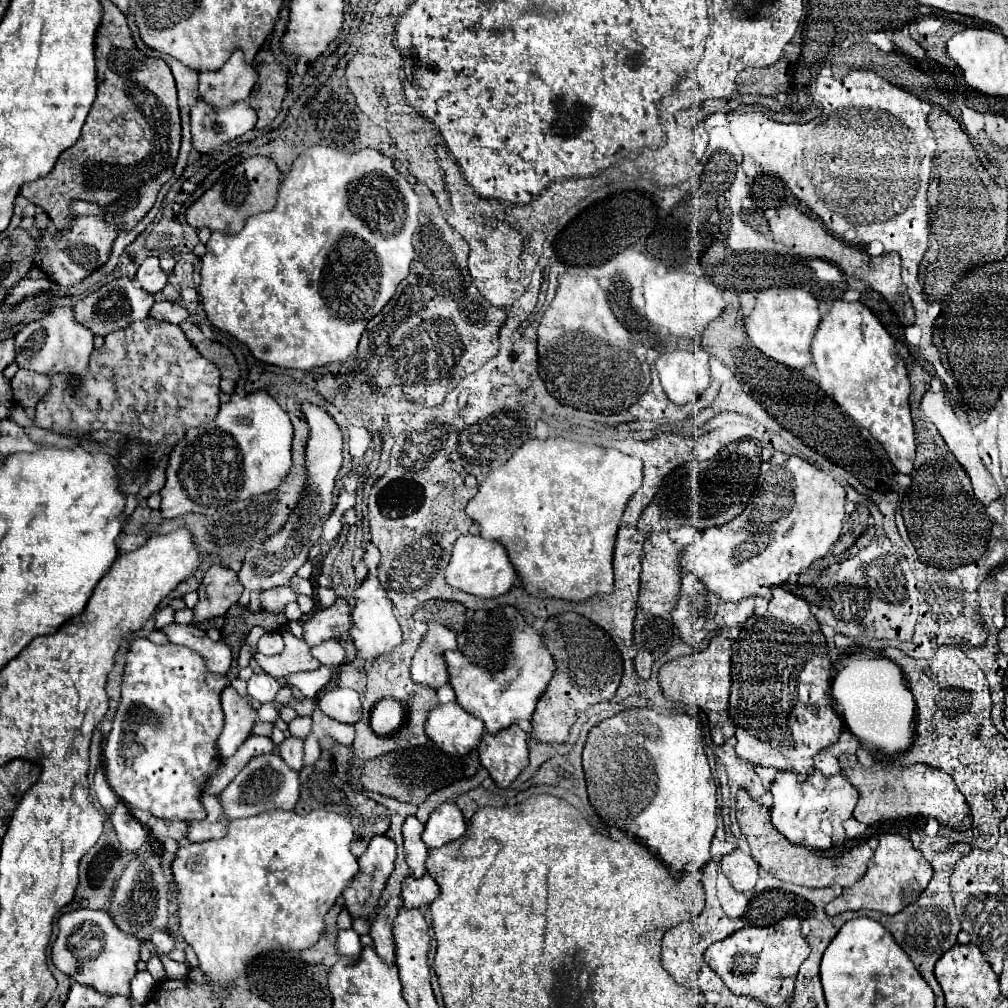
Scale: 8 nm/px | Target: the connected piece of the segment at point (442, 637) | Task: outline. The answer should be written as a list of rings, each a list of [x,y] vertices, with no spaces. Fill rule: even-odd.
[[[428,623],[428,631],[420,641],[418,651],[412,657],[410,675],[416,683],[428,687],[442,687],[448,683],[448,671],[444,663],[444,651],[456,649],[456,635],[440,623]]]

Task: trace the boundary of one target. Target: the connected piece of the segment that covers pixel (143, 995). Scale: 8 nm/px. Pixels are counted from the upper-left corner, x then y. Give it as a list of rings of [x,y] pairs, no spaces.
[[[138,971],[136,977],[132,979],[132,999],[138,1003],[146,1003],[152,993],[154,993],[156,981],[152,979],[152,975],[148,971]]]

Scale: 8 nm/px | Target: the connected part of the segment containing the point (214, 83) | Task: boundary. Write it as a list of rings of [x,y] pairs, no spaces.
[[[236,49],[222,69],[200,71],[200,97],[216,109],[248,99],[254,85],[256,69],[252,63],[246,63],[242,49]]]

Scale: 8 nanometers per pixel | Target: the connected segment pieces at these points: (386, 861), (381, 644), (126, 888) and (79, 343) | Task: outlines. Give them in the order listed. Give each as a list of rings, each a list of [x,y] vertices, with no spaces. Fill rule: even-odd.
[[[378,835],[370,841],[366,853],[358,859],[360,871],[344,889],[344,907],[356,917],[368,917],[378,907],[380,893],[384,889],[384,883],[388,881],[396,861],[396,845],[392,839]]]
[[[366,577],[354,589],[354,611],[352,611],[350,637],[358,649],[358,657],[364,661],[370,661],[380,653],[392,651],[402,641],[402,631],[400,631],[398,619],[394,615],[394,605],[388,599],[386,591],[382,589],[382,585],[376,577]]]
[[[151,852],[136,855],[124,873],[116,881],[116,889],[106,909],[110,917],[116,921],[118,929],[124,933],[132,933],[140,943],[150,941],[154,931],[168,931],[170,929],[170,901],[168,901],[170,885],[164,877],[160,867],[160,857]]]
[[[54,307],[38,321],[24,325],[16,335],[16,361],[22,369],[42,375],[50,373],[76,373],[84,375],[88,357],[94,349],[94,333],[74,321],[74,307]]]

